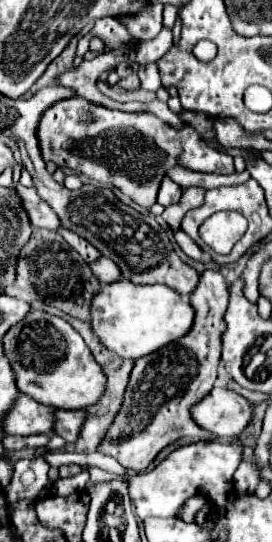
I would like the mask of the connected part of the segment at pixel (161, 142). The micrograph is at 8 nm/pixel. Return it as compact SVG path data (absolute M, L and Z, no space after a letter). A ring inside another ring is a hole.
M82 97L62 99L62 103L54 103L54 107L42 113L38 121L38 145L46 163L52 161L58 167L68 167L96 181L114 185L146 209L156 201L160 181L174 165L204 173L234 173L232 157L210 149L204 141L200 143L196 129L174 131L154 113L106 109Z

